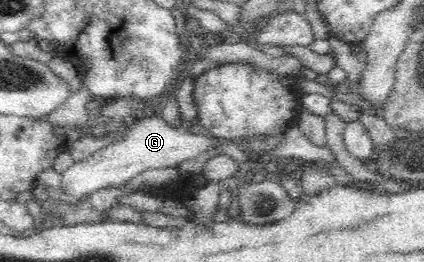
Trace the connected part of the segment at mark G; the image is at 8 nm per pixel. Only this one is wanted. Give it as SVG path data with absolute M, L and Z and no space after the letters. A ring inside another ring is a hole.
M161 116L131 119L126 130L126 137L82 162L75 162L72 167L60 173L61 191L66 195L81 198L105 186L119 186L128 183L140 173L153 169L175 168L184 161L196 159L212 149L220 151L217 140L192 134L184 129L172 127Z

